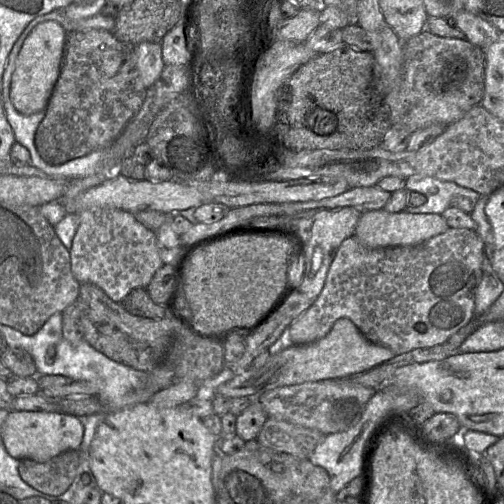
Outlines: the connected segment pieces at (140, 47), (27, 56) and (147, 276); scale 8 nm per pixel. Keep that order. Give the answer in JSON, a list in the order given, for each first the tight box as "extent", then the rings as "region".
[{"extent":[135,42,166,89],"region":[[[142,42],[135,46],[137,67],[146,89],[154,86],[166,66],[162,57],[161,43]]]},{"extent":[10,21,67,116],"region":[[[56,21],[37,24],[24,40],[15,61],[11,77],[10,100],[22,115],[29,116],[47,107],[53,88],[58,80],[67,32]]]},{"extent":[69,208,164,303],"region":[[[95,208],[81,212],[79,218],[69,252],[72,273],[80,284],[94,284],[120,303],[132,290],[146,288],[164,265],[155,232],[139,223],[132,213]]]}]

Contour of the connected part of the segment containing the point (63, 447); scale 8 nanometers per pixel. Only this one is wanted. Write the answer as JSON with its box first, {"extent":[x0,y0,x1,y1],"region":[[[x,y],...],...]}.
{"extent":[1,410,83,462],"region":[[[11,410],[1,428],[1,437],[7,452],[18,460],[43,462],[63,452],[76,450],[80,447],[83,436],[81,419],[62,412]]]}

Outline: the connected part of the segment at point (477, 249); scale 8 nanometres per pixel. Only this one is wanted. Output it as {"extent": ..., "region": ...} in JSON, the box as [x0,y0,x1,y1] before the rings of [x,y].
{"extent":[289,227,485,355],"region":[[[449,227],[444,233],[413,246],[387,247],[369,249],[363,246],[355,235],[346,238],[339,246],[329,268],[325,285],[315,302],[289,326],[292,345],[305,345],[325,337],[334,323],[340,318],[351,320],[363,336],[380,346],[392,350],[396,355],[410,352],[418,348],[428,348],[446,343],[449,338],[467,325],[475,317],[475,292],[483,274],[485,243],[474,230]]]}

